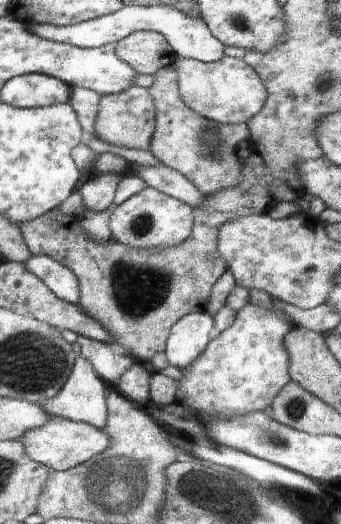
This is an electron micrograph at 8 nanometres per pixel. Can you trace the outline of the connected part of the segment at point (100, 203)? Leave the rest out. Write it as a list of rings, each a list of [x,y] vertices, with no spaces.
[[[95,174],[88,178],[79,190],[86,209],[95,213],[111,209],[121,178],[114,174]]]

